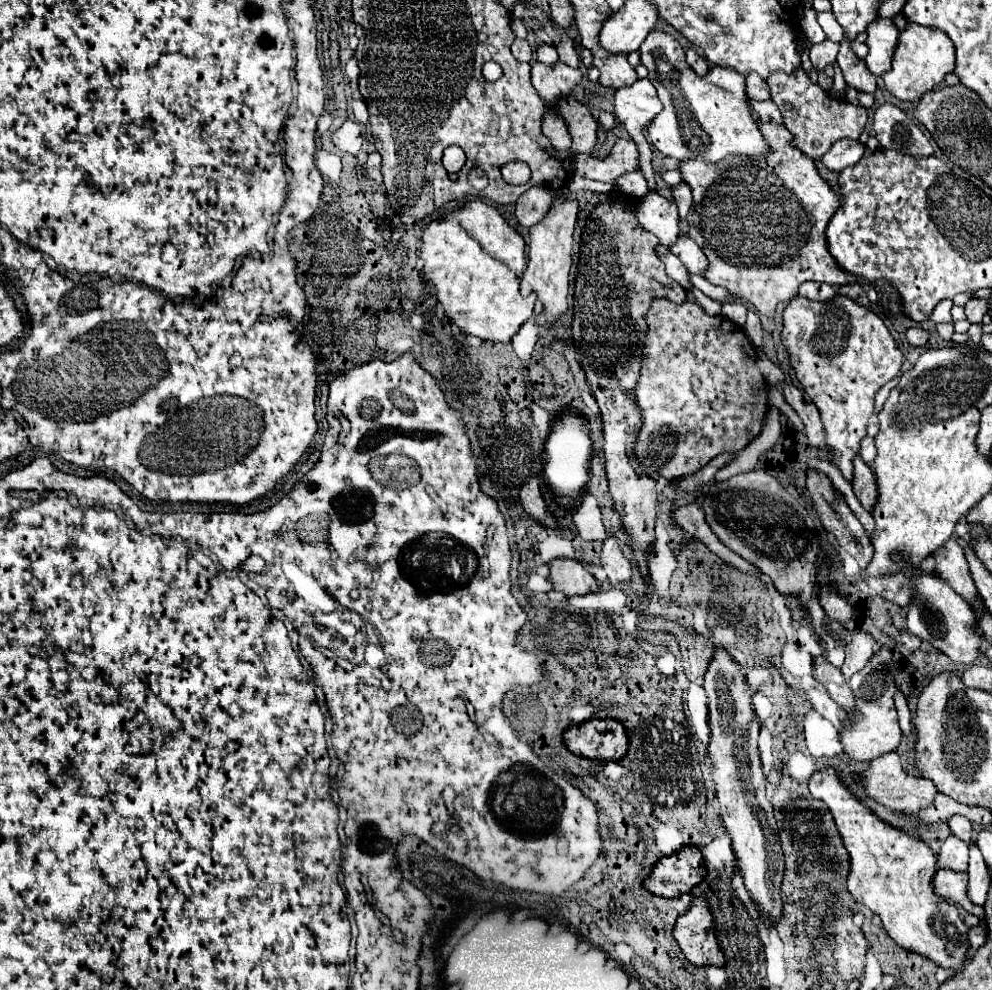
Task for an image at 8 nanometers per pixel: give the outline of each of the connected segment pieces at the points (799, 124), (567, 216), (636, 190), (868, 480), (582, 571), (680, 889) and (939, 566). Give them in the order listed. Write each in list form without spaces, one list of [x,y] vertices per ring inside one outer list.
[[[797,67],[791,75],[771,73],[767,77],[771,101],[783,115],[783,125],[793,135],[793,145],[807,157],[819,159],[839,139],[857,139],[867,123],[867,109],[853,105],[835,95],[827,95],[819,85],[811,83],[809,75]]]
[[[555,197],[551,211],[543,221],[529,229],[529,261],[521,279],[521,295],[527,297],[537,293],[543,303],[543,313],[547,323],[555,323],[567,311],[569,295],[569,271],[571,271],[571,251],[573,251],[573,229],[577,221],[577,201]]]
[[[635,169],[635,171],[629,171],[629,173],[621,175],[621,177],[617,177],[617,179],[615,179],[615,185],[617,185],[617,189],[619,189],[623,195],[641,197],[641,195],[647,195],[647,193],[649,193],[641,169]]]
[[[859,455],[853,459],[853,491],[861,505],[869,511],[875,503],[875,477]]]
[[[553,559],[549,561],[549,581],[555,591],[571,597],[597,591],[595,577],[587,567],[575,559]]]
[[[685,845],[677,853],[661,857],[643,887],[657,897],[679,897],[705,879],[703,855],[695,845]]]
[[[957,535],[951,537],[945,545],[945,553],[935,553],[933,569],[943,577],[955,593],[959,593],[965,601],[975,601],[975,585],[969,573],[969,563],[965,559],[963,547],[957,543]]]

